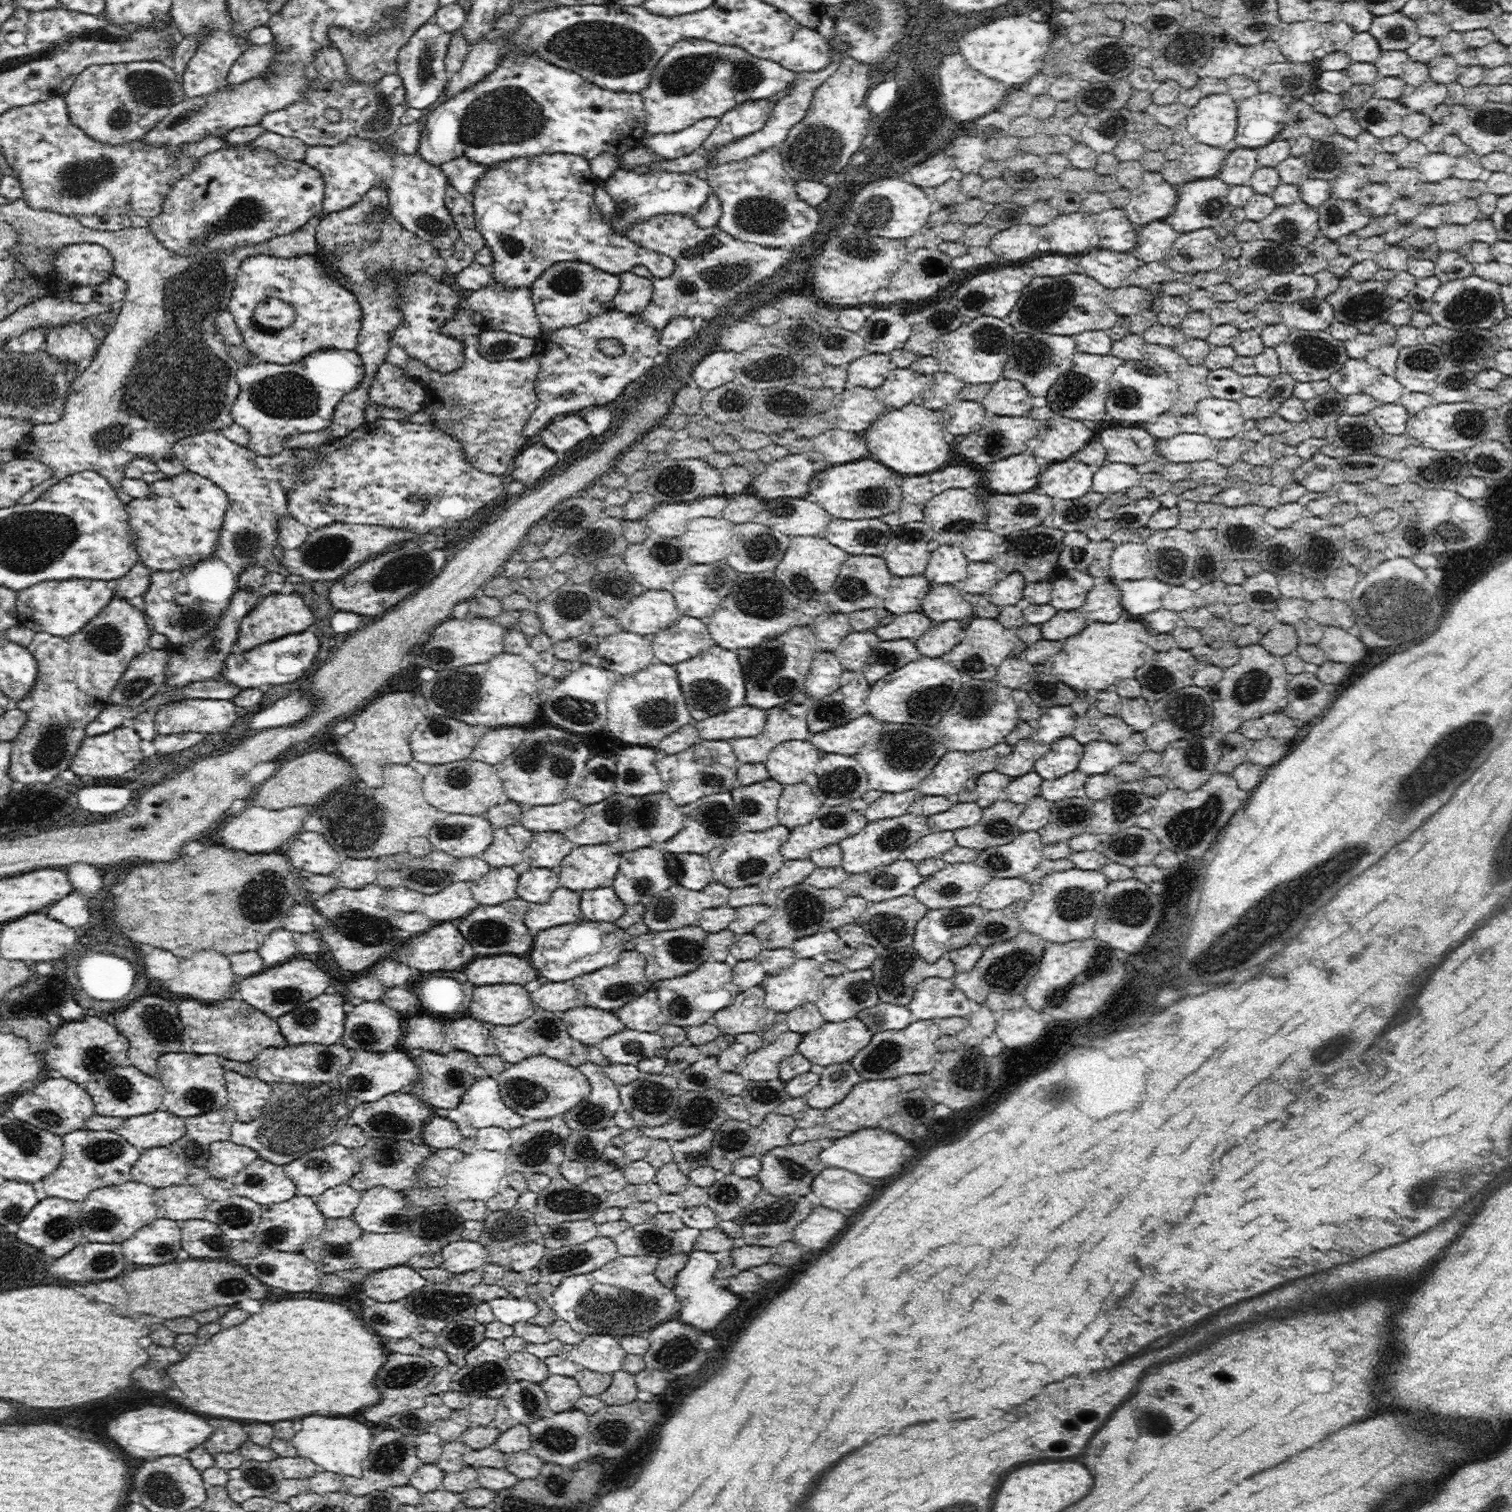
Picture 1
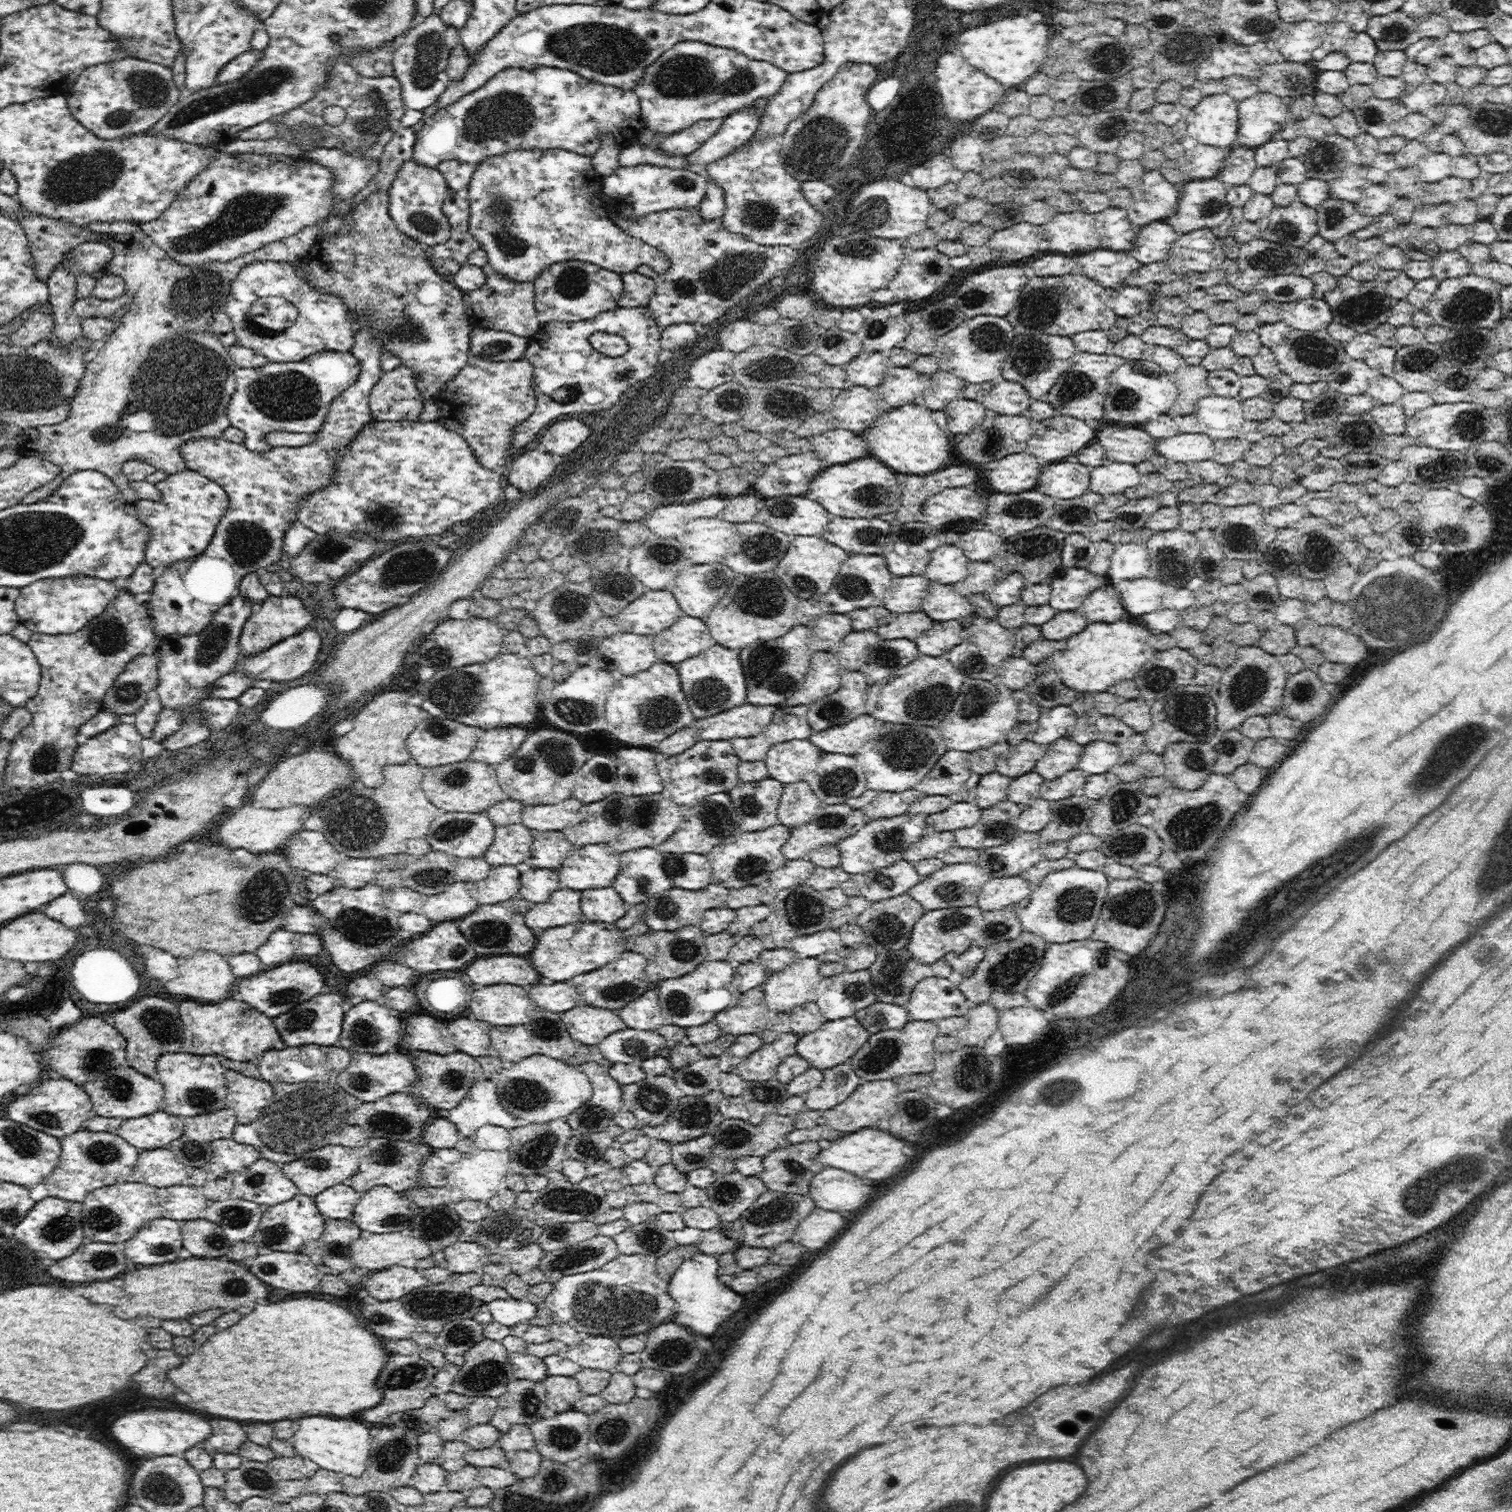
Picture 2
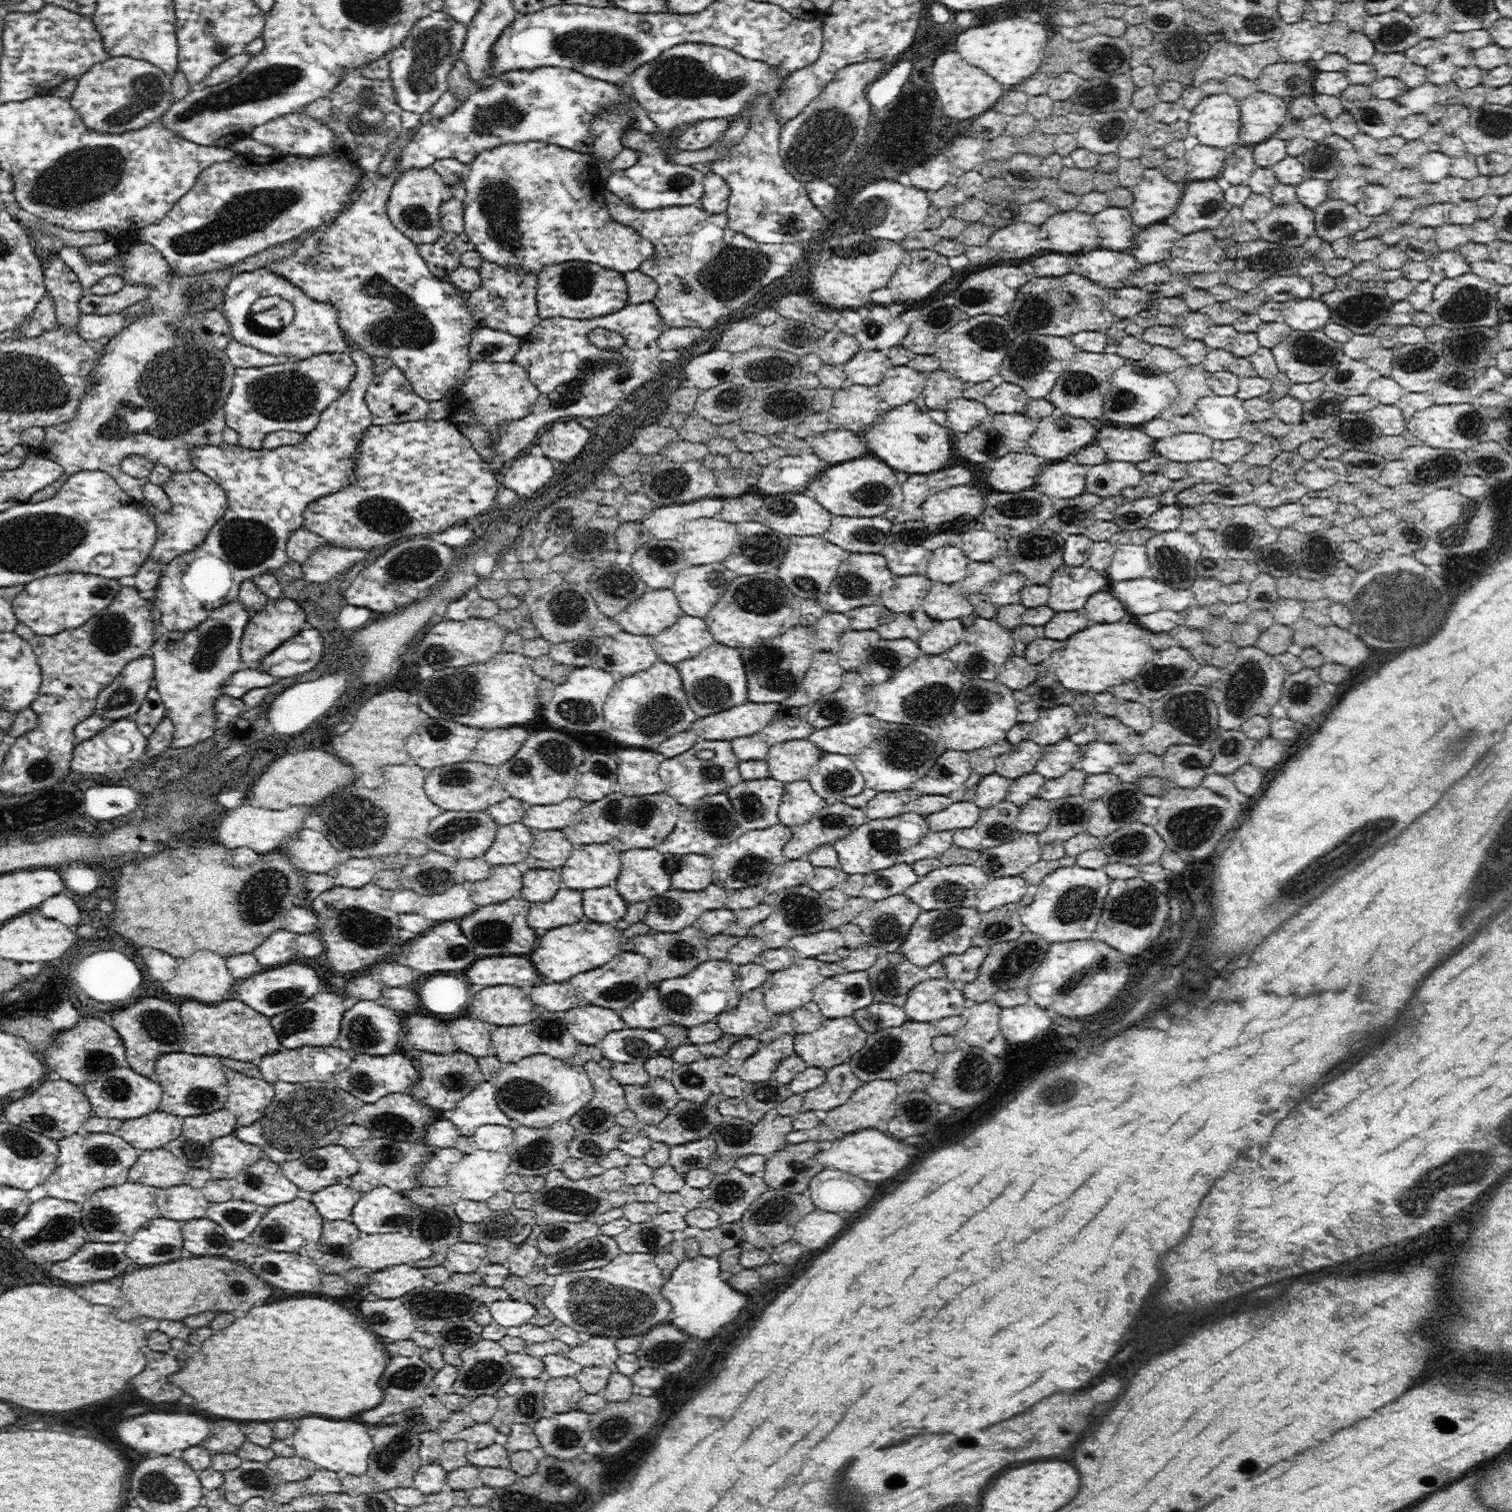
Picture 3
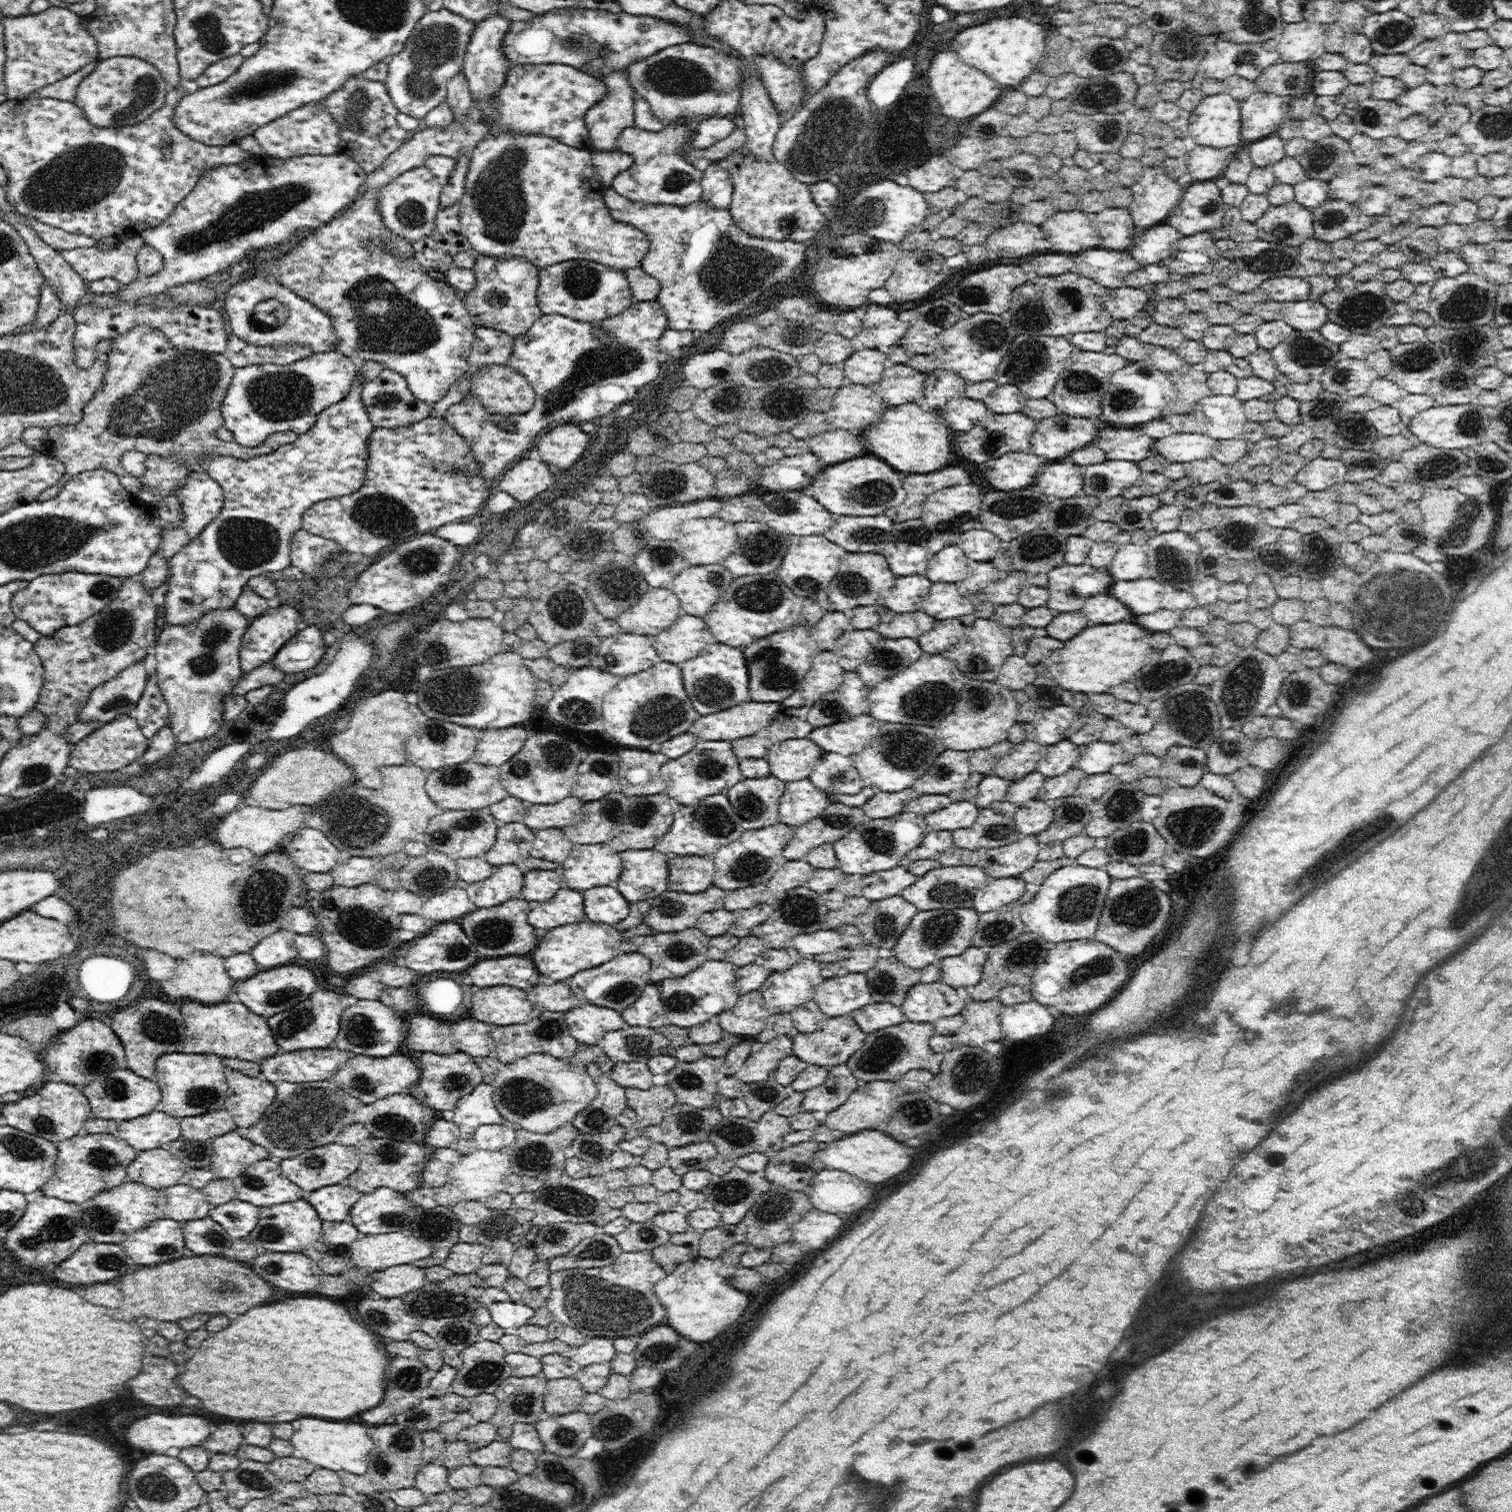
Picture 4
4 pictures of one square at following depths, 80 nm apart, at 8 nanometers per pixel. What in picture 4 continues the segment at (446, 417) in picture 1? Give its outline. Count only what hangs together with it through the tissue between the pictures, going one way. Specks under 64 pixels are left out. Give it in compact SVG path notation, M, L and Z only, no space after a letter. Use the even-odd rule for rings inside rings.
M489 364L479 368L471 378L469 392L479 400L488 414L498 415L502 418L508 417L510 414L526 414L534 406L534 400L536 400L536 391L532 389L532 385L528 383L526 377L504 364Z

